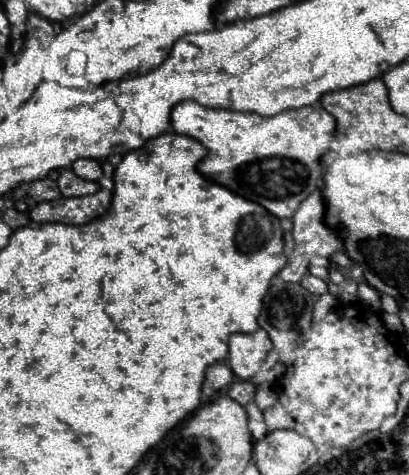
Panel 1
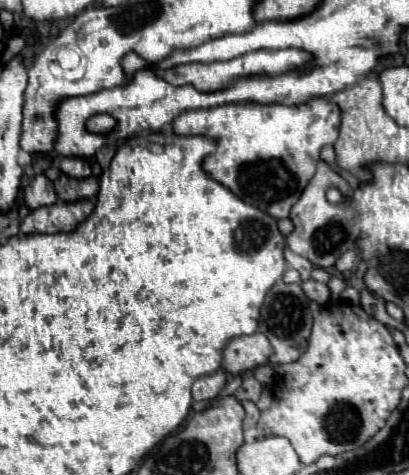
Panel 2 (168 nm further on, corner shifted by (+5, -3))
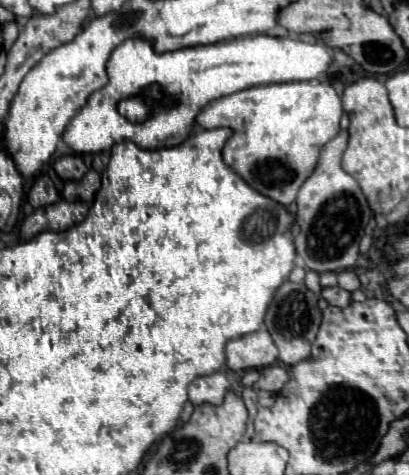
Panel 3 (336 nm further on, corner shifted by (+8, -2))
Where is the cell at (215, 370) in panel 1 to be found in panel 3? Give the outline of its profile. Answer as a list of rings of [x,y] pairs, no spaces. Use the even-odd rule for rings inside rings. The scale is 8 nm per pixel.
[[[216,372],[216,374],[210,374],[210,376],[196,378],[188,388],[188,396],[190,396],[190,402],[194,406],[204,404],[204,402],[220,404],[224,400],[224,394],[226,394],[228,388],[230,388],[230,382],[228,382],[226,374]]]

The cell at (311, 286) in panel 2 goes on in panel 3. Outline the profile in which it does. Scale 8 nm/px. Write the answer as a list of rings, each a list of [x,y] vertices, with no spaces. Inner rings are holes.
[[[334,286],[334,288],[322,288],[320,296],[328,302],[328,304],[334,304],[334,306],[346,306],[350,304],[350,292]]]

